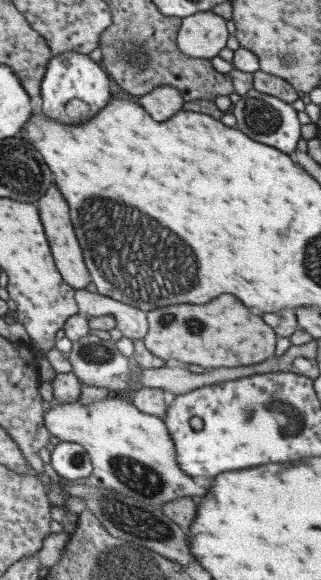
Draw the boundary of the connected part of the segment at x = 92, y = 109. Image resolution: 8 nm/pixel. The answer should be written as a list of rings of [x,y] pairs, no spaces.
[[[77,51],[52,54],[40,83],[41,112],[59,123],[85,123],[110,100],[108,81],[109,76],[87,55]]]

